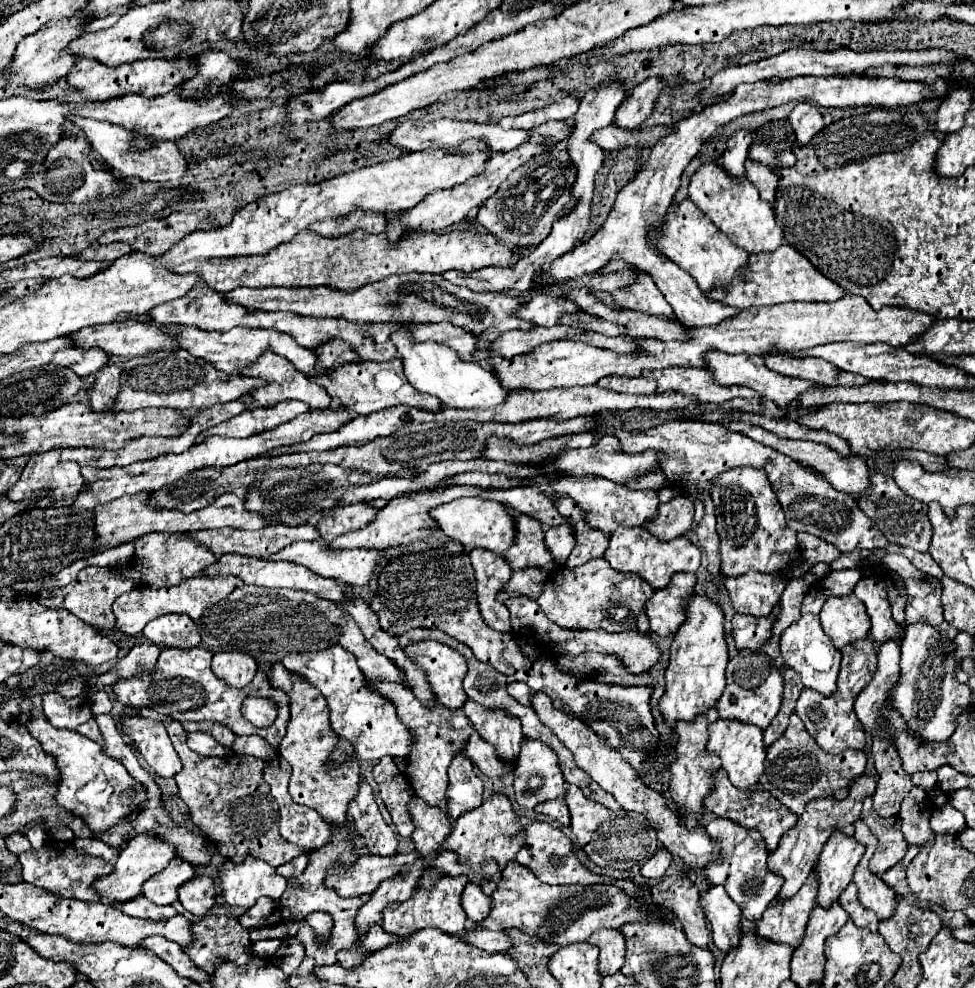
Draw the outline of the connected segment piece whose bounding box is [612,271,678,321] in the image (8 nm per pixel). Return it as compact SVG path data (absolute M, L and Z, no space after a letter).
M638 271L638 273L642 277L638 283L634 283L634 287L622 287L620 291L612 293L616 305L620 305L624 309L644 311L648 315L658 315L658 317L678 321L672 307L666 303L664 295L656 287L656 283L652 283L652 279L646 273L642 273L642 271Z

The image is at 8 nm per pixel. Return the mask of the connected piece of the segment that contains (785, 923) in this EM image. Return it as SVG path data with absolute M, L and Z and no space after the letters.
M816 867L812 869L808 881L800 887L800 891L788 899L774 901L756 923L758 935L770 941L788 943L796 947L804 935L804 927L808 923L808 913L816 905Z

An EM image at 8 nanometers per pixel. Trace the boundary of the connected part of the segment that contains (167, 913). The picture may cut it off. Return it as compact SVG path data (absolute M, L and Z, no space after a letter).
M138 895L138 899L132 899L132 903L114 903L120 911L124 911L130 917L142 917L142 919L170 919L172 915L178 915L178 911L172 905L154 905L144 895Z

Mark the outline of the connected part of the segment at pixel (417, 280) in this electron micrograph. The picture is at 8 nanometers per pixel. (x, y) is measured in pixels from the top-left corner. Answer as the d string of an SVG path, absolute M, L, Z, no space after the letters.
M412 273L412 275L392 275L388 279L364 285L356 291L340 291L330 287L304 287L304 289L286 289L286 287L266 287L250 289L238 287L228 293L228 299L236 299L248 309L262 311L296 311L298 315L320 315L320 317L342 317L348 321L414 321L414 323L438 323L450 321L452 325L464 327L474 335L484 335L484 339L494 339L496 333L508 329L528 329L532 323L524 323L512 315L512 307L520 307L524 299L508 297L502 293L474 293L468 287L456 287L442 279L442 275L432 273Z

